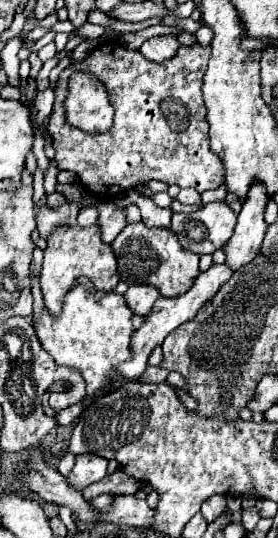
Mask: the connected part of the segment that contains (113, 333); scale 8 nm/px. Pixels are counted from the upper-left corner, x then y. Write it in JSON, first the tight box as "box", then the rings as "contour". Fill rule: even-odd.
{"box":[34,278,134,425],"contour":[[[78,278],[76,286],[64,298],[62,316],[52,318],[48,312],[44,312],[40,318],[36,318],[34,328],[42,348],[54,358],[54,362],[76,368],[86,380],[86,399],[55,415],[59,425],[69,425],[82,415],[84,402],[92,403],[96,400],[96,394],[102,386],[110,386],[120,380],[116,368],[118,364],[130,360],[130,336],[134,334],[132,310],[128,308],[124,296],[92,290],[90,280]]]}

